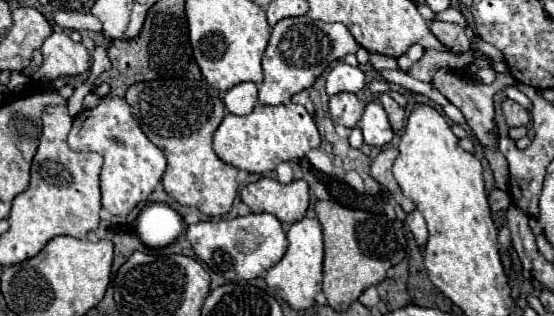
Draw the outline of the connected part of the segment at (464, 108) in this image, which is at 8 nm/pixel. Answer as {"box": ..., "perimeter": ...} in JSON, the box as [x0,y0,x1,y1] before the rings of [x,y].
{"box":[433,68,515,192],"perimeter":[[[439,68],[439,70],[435,72],[435,76],[433,76],[433,86],[435,86],[451,104],[455,104],[455,106],[463,112],[463,116],[467,118],[467,124],[471,126],[475,138],[477,138],[477,140],[481,142],[481,146],[483,146],[483,152],[485,152],[485,158],[487,158],[487,162],[489,162],[489,166],[491,166],[491,170],[493,170],[497,188],[499,188],[499,190],[505,190],[505,192],[509,192],[509,166],[507,166],[505,156],[503,156],[503,154],[499,152],[499,148],[497,148],[499,136],[493,132],[493,128],[495,128],[493,96],[495,96],[495,92],[503,91],[503,88],[505,88],[507,84],[515,84],[515,80],[513,80],[513,76],[511,76],[509,72],[507,72],[507,74],[497,74],[497,78],[495,78],[493,84],[481,84],[481,82],[477,82],[477,80],[473,80],[473,78],[467,80],[465,76],[457,74],[457,72],[449,70],[449,68]]]}

